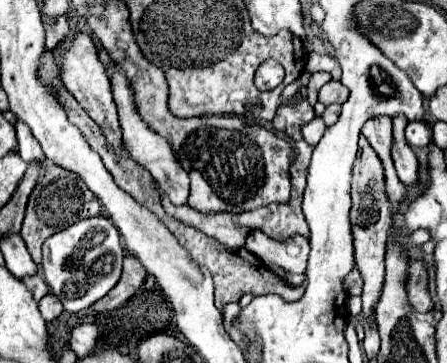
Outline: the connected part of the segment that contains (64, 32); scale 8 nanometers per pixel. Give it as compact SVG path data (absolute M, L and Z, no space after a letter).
M59 17L53 25L45 25L45 45L49 50L56 48L57 45L70 34L67 17Z

